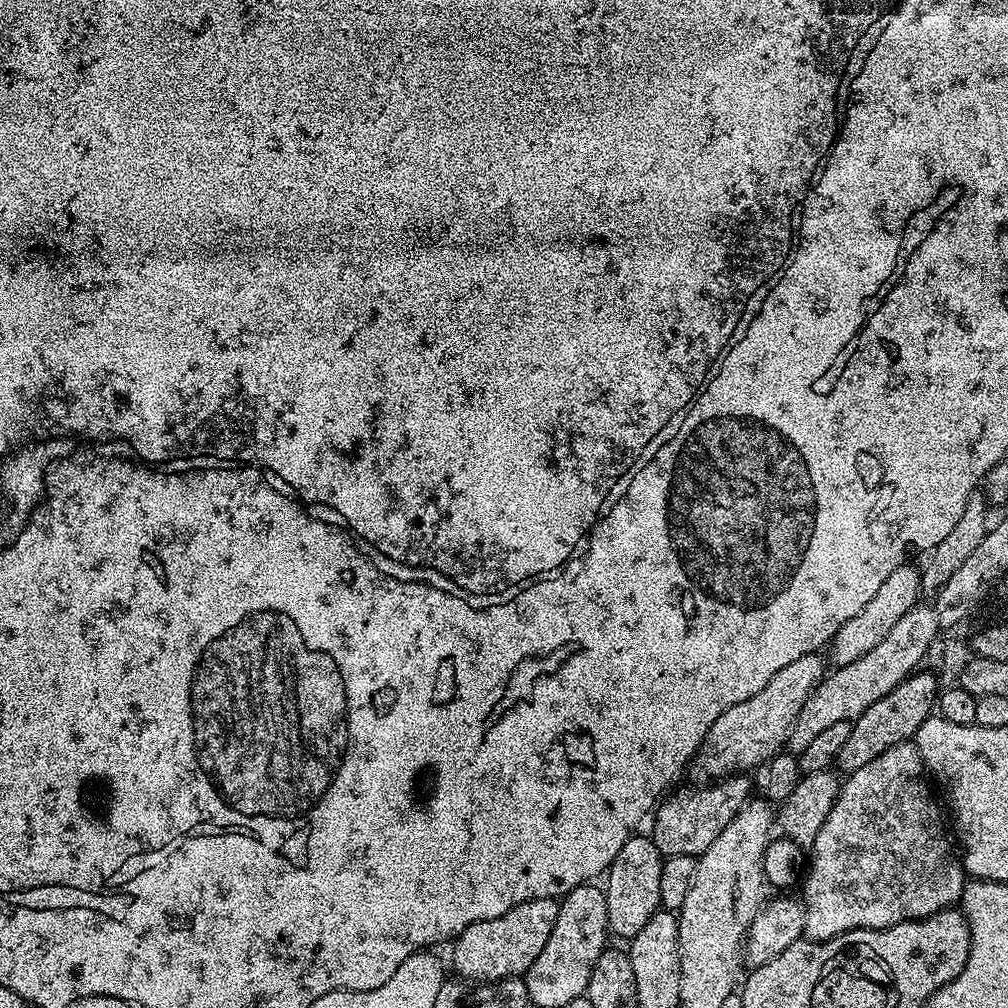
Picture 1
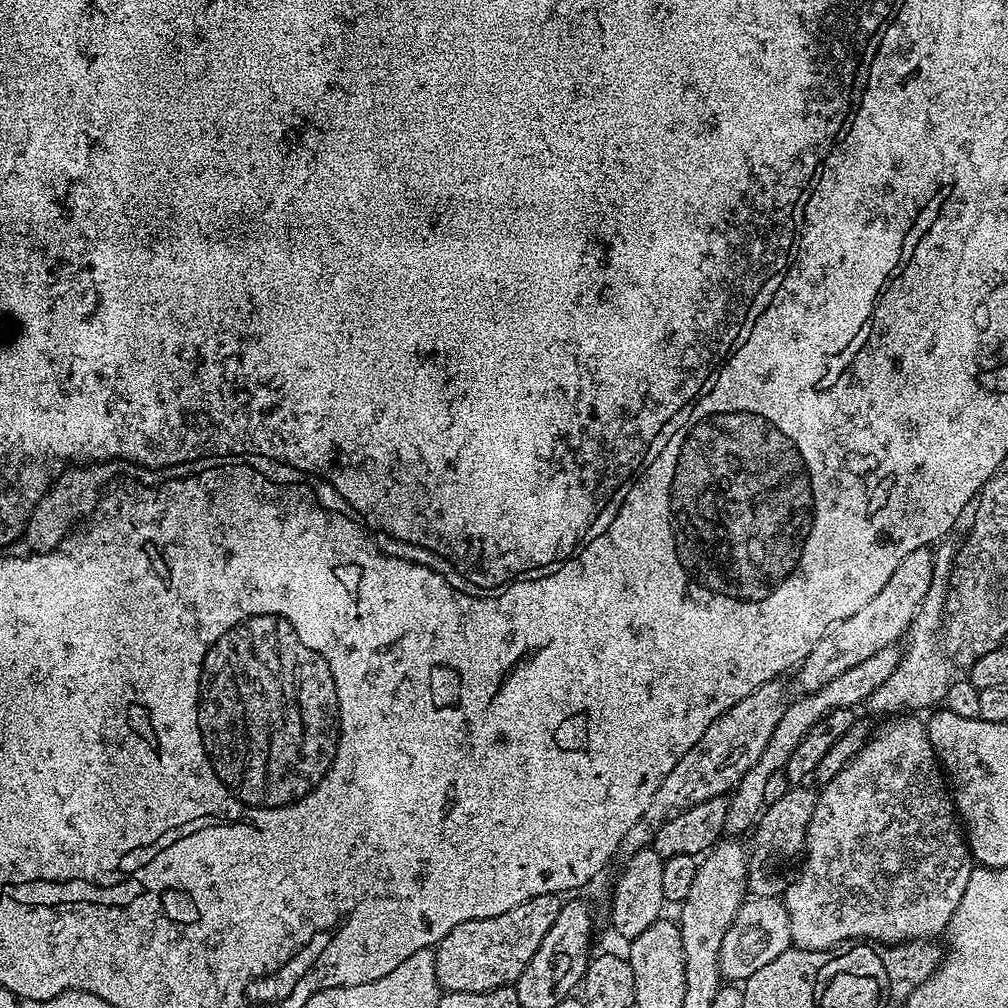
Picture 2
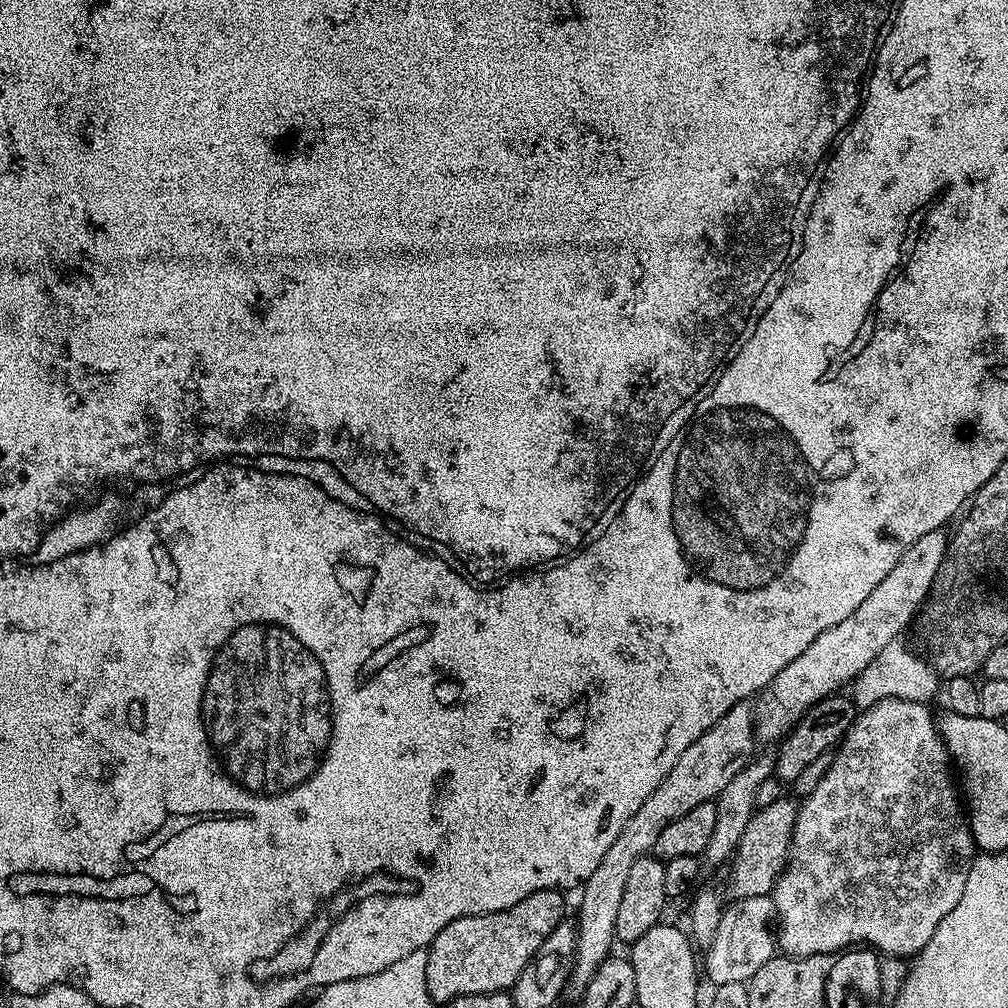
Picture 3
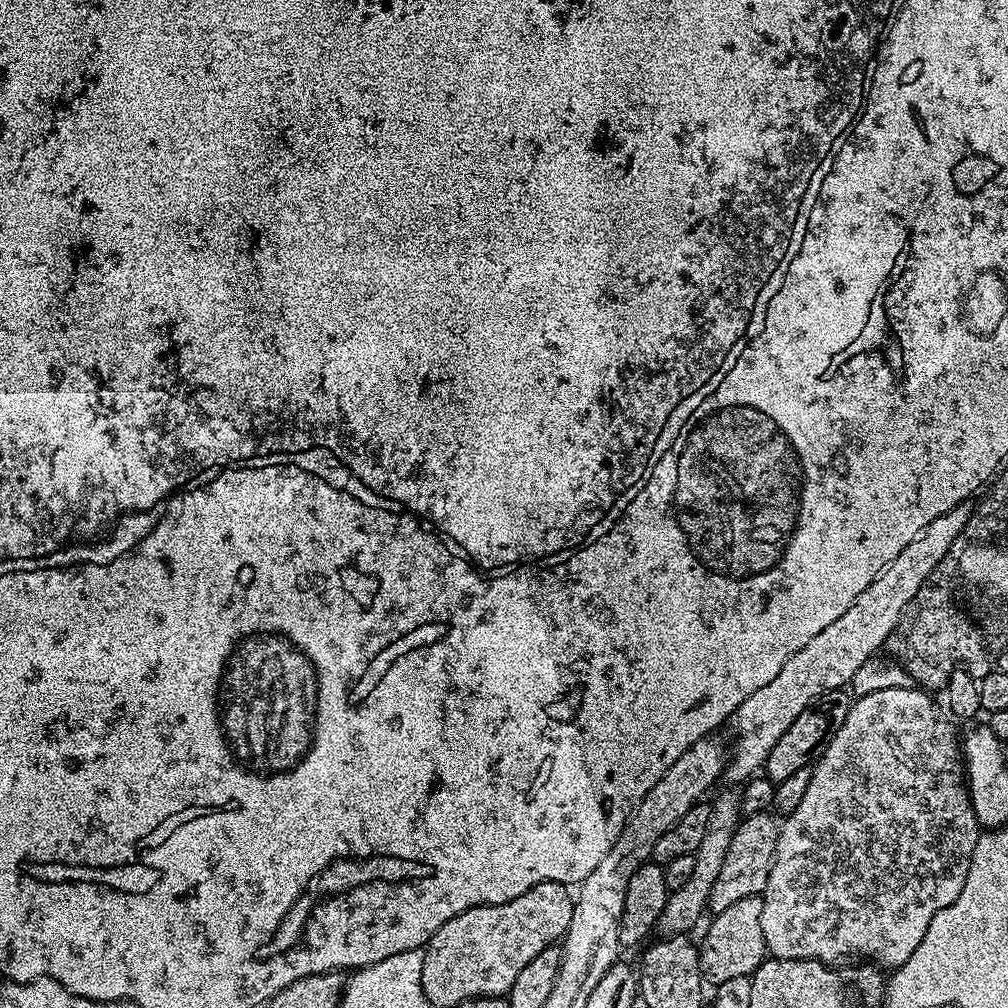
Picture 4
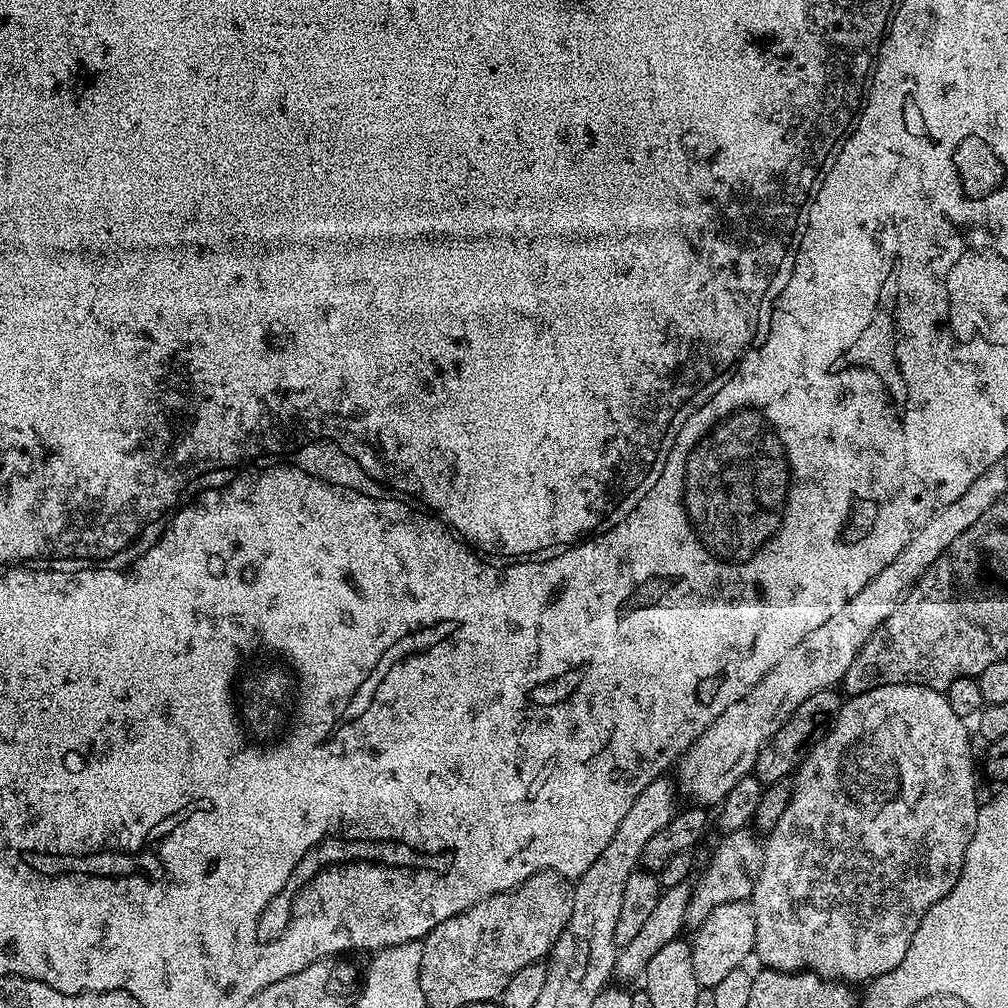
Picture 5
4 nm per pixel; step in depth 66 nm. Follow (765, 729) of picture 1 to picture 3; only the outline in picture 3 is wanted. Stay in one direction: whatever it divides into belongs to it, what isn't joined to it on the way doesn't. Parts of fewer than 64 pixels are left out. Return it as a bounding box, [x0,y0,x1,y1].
[571,702,758,985]

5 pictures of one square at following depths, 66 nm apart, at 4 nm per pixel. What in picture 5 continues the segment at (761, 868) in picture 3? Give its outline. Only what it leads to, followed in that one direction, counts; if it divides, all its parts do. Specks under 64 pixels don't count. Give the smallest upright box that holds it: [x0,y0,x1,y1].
[688,827,764,925]

